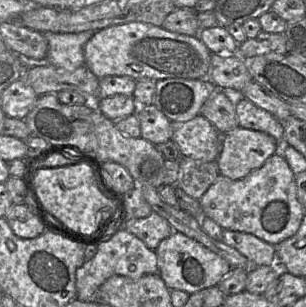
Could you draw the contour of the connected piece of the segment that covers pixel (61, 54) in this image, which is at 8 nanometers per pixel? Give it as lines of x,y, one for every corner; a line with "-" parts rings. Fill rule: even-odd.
41,32
48,42
48,52
45,58
47,64
69,71
85,65
84,45
95,32

